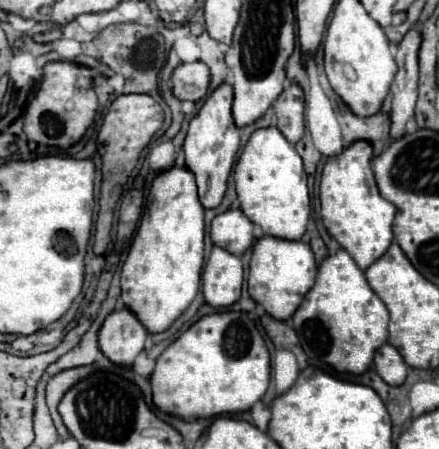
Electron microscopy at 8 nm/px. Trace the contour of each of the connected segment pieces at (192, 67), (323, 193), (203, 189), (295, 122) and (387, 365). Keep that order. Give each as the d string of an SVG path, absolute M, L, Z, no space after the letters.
M183 63L173 71L173 95L181 101L199 101L205 97L211 81L211 71L205 63Z
M355 141L343 153L329 157L323 167L319 183L321 219L333 239L353 257L359 269L367 269L375 263L387 247L393 243L393 219L395 205L381 197L373 171L371 171L373 149L367 141Z
M223 83L205 101L201 111L191 119L189 131L183 143L185 167L195 175L197 195L199 195L203 209L213 209L223 201L227 179L229 179L229 173L233 169L233 161L239 149L239 129L231 115L231 103L233 103L233 89L227 83Z
M291 83L273 103L277 115L277 129L283 137L295 145L305 133L305 119L303 119L303 89L297 83Z
M389 343L375 351L375 371L389 385L401 385L407 377L407 363Z

